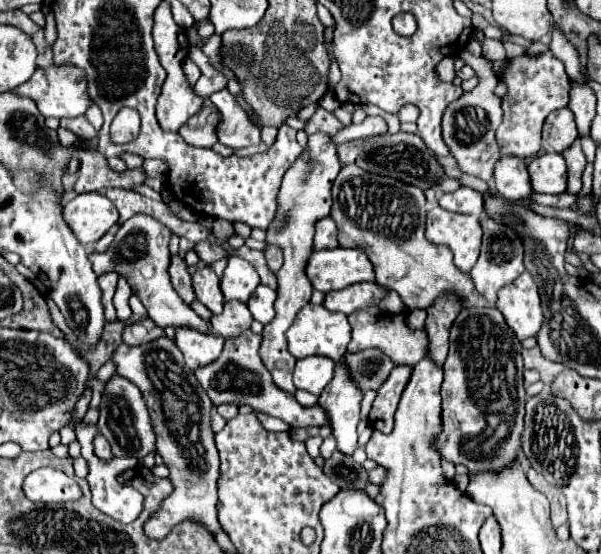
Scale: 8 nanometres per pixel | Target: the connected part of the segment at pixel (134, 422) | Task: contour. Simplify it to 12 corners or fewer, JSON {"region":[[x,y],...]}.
{"region":[[113,374],[99,404],[99,432],[113,456],[141,460],[155,432],[141,390]]}

